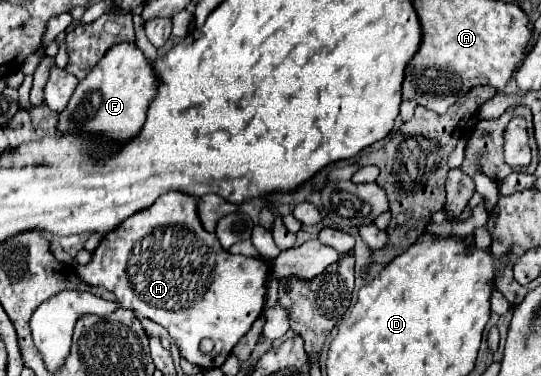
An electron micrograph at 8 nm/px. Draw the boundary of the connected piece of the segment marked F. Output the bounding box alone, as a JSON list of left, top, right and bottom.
[58,42,158,142]

